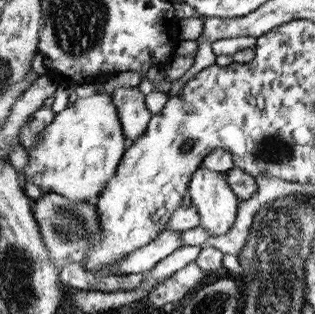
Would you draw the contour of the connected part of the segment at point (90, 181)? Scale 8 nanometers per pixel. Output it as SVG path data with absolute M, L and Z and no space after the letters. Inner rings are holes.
M101 91L89 97L77 98L74 103L57 114L55 121L42 133L42 140L29 149L29 163L21 172L24 189L29 198L39 202L49 194L61 194L71 202L89 202L107 188L108 181L116 175L119 162L127 151L129 141L125 136L123 122L111 94Z

